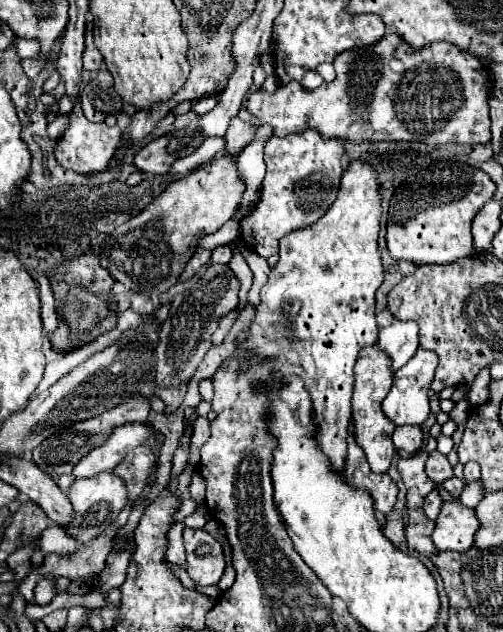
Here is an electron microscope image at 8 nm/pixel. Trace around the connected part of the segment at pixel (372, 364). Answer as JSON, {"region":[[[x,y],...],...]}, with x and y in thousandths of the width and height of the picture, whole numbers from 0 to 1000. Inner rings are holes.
{"region":[[[750,546],[718,552],[706,574],[706,619],[702,619],[698,638],[702,638],[706,695],[722,707],[742,748],[765,748],[777,736],[777,723],[785,714],[777,698],[785,676],[781,669],[773,669],[773,663],[757,650],[757,634],[769,628],[777,606],[781,606],[781,584],[773,581],[773,565],[765,562],[765,555],[757,555],[757,549]]]}

